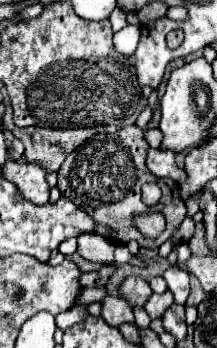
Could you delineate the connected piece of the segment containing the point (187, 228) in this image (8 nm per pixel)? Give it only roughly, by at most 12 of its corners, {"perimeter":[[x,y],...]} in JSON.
{"perimeter":[[186,216],[176,230],[176,240],[188,240],[194,234],[194,220]]}

